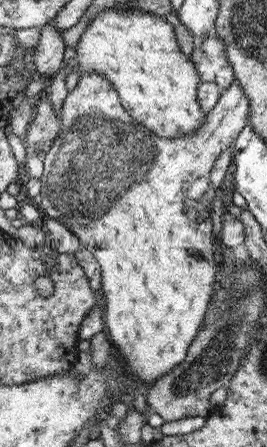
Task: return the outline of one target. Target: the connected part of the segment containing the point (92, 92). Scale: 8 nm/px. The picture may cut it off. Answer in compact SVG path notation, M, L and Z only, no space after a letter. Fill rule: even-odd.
M100 73L83 74L64 101L62 130L42 157L44 170L41 184L44 192L40 206L51 219L59 220L78 236L81 248L88 250L98 261L101 270L100 294L106 298L105 329L108 330L112 349L128 370L152 386L187 357L200 324L204 322L204 314L214 292L212 286L214 282L219 282L216 278L218 266L214 260L214 228L210 220L214 196L210 172L216 158L234 144L240 131L249 123L250 103L239 80L235 80L221 91L216 106L207 112L207 120L197 132L182 138L162 138L135 122L122 106L115 86L106 76ZM120 154L134 154L134 158L122 160L124 192L118 186L118 176L108 176L108 170L104 170L104 164L108 164L108 168L118 166ZM94 178L110 178L106 198Z

